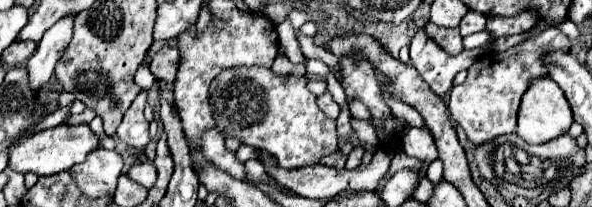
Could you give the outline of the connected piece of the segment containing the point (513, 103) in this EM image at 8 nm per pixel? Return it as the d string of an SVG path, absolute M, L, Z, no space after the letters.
M554 27L542 33L532 33L530 39L518 47L512 47L496 55L482 55L482 59L478 59L468 69L466 81L462 85L452 87L448 111L452 119L466 131L472 143L476 145L486 143L498 135L506 135L516 129L516 115L518 115L518 107L520 107L520 99L524 91L532 83L532 79L546 75L546 67L540 59L540 51L548 47L568 49L570 39Z

